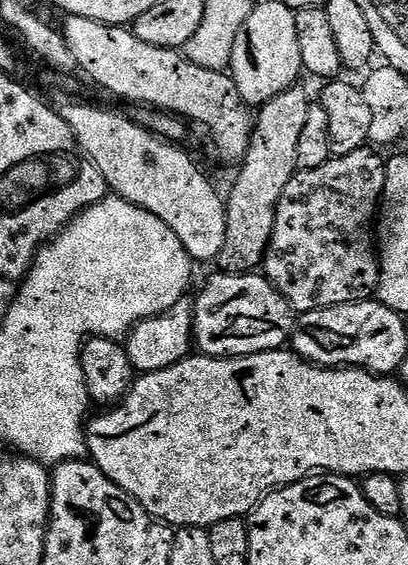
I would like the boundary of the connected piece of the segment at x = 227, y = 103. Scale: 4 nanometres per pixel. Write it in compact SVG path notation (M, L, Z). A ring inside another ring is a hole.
M67 16L61 24L61 31L67 40L69 50L73 50L73 58L77 58L79 72L87 75L95 84L100 84L107 92L120 96L123 100L132 100L135 106L146 106L152 110L170 112L192 125L200 124L211 131L211 140L223 160L242 161L251 146L251 129L253 116L248 105L244 104L237 90L235 81L226 71L215 71L194 65L182 51L161 46L149 46L149 42L141 42L134 31L127 26L102 24L89 18Z

